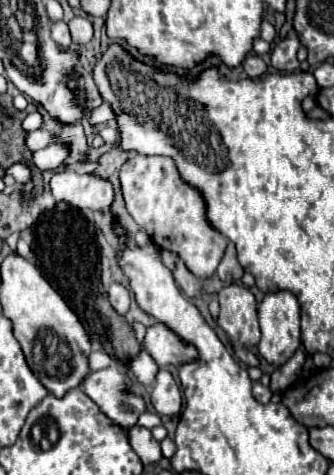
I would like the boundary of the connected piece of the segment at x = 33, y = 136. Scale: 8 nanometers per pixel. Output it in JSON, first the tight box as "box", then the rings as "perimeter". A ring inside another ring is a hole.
{"box":[26,130,50,152],"perimeter":[[[44,130],[28,132],[28,136],[26,136],[26,146],[28,146],[32,152],[36,152],[36,150],[48,146],[48,144],[50,144],[50,134],[44,132]]]}

